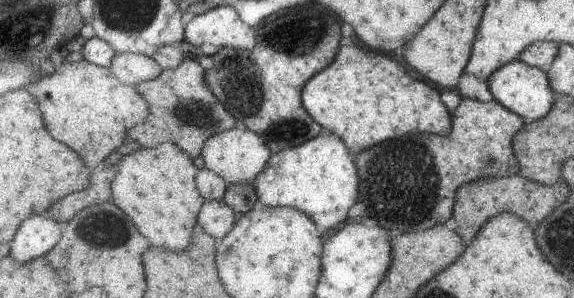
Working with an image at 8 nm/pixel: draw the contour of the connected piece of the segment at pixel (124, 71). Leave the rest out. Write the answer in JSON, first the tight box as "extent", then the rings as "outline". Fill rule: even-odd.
{"extent":[110,53,164,86],"outline":[[[117,53],[110,69],[121,82],[133,86],[156,79],[164,71],[155,57],[137,53]]]}

